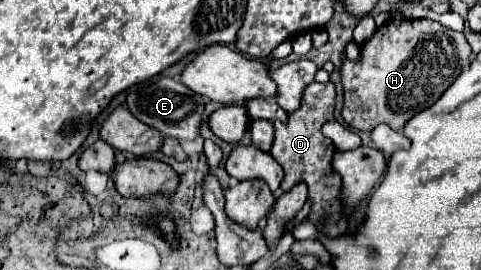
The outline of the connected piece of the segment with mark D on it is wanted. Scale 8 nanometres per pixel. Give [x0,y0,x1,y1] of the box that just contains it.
[272,83,348,237]

